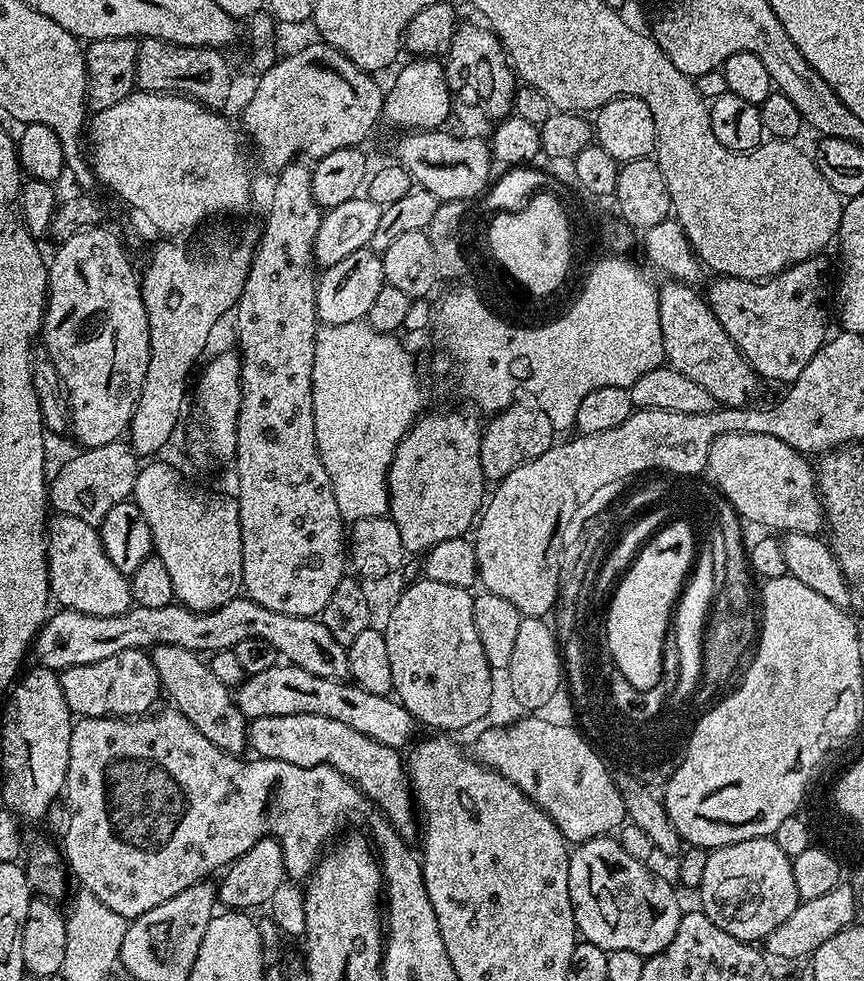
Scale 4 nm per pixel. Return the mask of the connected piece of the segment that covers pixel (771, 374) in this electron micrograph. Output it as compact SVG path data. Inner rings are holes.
M817 254L806 258L797 264L790 264L787 268L783 268L778 274L767 276L765 280L743 280L742 278L734 278L733 276L717 275L716 281L709 286L708 292L706 291L706 299L709 306L718 318L718 322L722 324L722 328L726 330L726 334L733 340L734 346L737 347L741 355L748 362L752 371L765 381L768 380L781 380L784 386L792 383L798 378L798 374L802 374L802 370L806 370L806 366L810 366L810 362L814 358L814 354L818 354L818 350L823 348L826 341L829 339L830 331L828 332L828 304L830 308L830 297L834 292L834 276L832 280L832 264L827 260L827 255Z

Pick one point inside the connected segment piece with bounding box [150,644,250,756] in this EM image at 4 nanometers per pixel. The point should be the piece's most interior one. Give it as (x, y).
(210, 706)

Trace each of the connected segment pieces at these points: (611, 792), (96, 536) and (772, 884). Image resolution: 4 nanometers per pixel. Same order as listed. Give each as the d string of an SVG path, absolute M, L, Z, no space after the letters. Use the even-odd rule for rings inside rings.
M524 714L521 720L508 724L505 728L488 728L476 736L470 747L471 755L479 764L493 768L502 774L522 794L531 798L542 811L558 826L565 840L570 844L584 843L599 836L615 833L625 823L624 799L618 790L613 773L609 771L605 757L577 729L543 720L540 714Z
M53 515L48 521L48 590L60 608L113 616L133 607L129 577L110 562L99 531L82 518Z
M766 836L711 849L698 895L699 907L714 926L722 926L726 934L749 942L763 942L770 930L782 926L801 902L798 886L794 886L791 859Z

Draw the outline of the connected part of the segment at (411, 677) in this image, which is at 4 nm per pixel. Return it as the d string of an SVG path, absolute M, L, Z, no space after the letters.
M423 578L417 579L417 584L409 583L404 592L397 600L397 604L390 614L388 625L383 634L386 638L386 650L390 654L390 670L394 674L392 692L395 699L410 713L421 725L429 724L429 729L439 730L444 734L457 734L463 728L468 728L471 724L476 724L488 712L488 707L492 704L492 676L494 670L486 662L486 654L482 650L482 641L478 638L478 630L474 630L474 606L472 605L473 593L466 588L450 586L446 582L434 582Z

